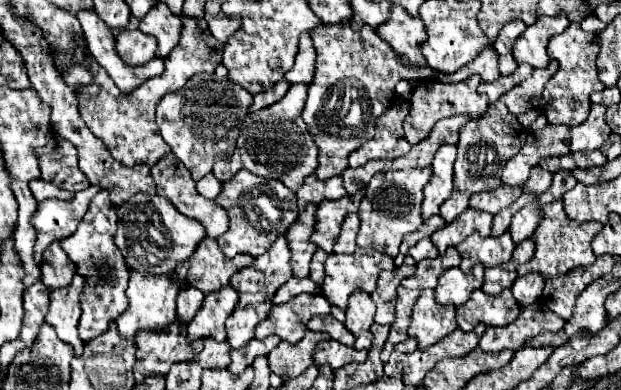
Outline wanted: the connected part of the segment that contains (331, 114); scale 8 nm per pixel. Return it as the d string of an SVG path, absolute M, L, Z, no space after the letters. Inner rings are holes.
M341 20L331 26L319 24L317 28L311 30L311 36L313 36L313 46L317 50L317 70L315 70L315 78L309 86L307 102L303 108L303 120L319 148L319 166L317 166L315 174L319 176L319 180L327 180L327 178L339 176L349 166L347 156L353 150L357 150L361 144L365 144L373 138L375 120L393 102L395 84L399 80L403 80L403 78L411 80L411 82L427 80L427 78L433 78L437 72L433 72L433 68L429 68L429 66L413 68L413 66L403 64L401 56L397 56L397 52L393 52L393 48L389 48L389 44L385 44L385 40L381 40L377 36L377 32L373 28L369 28L367 24L361 30L353 30L349 26L349 20Z

